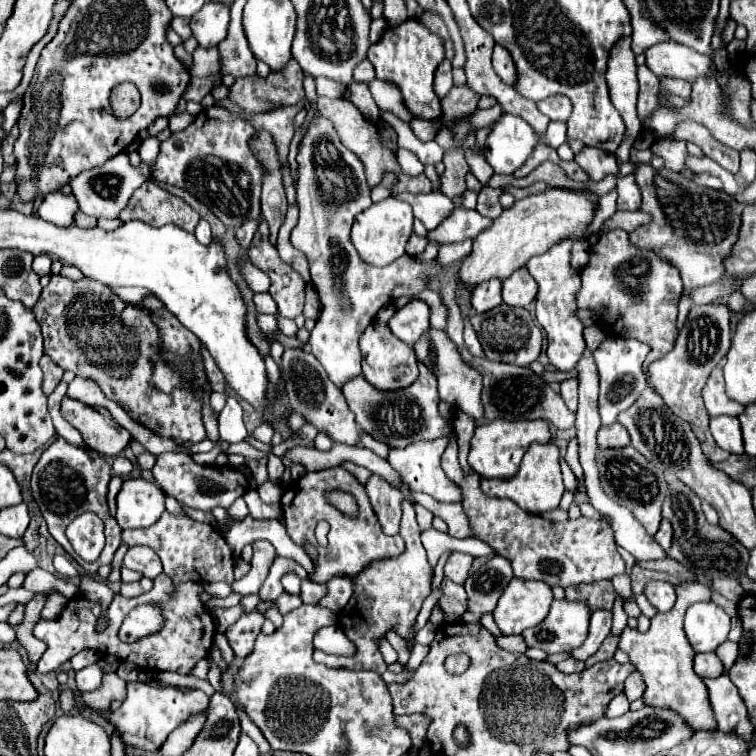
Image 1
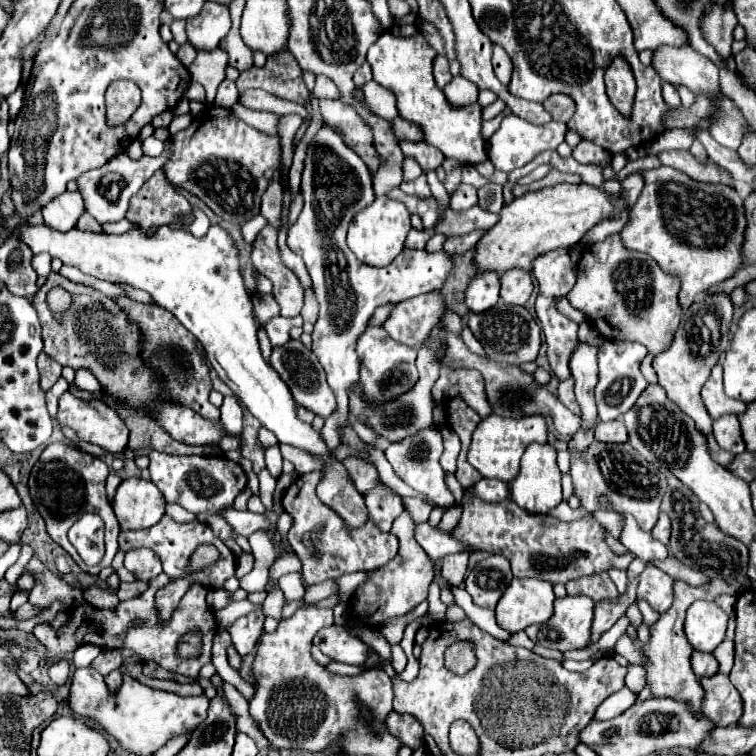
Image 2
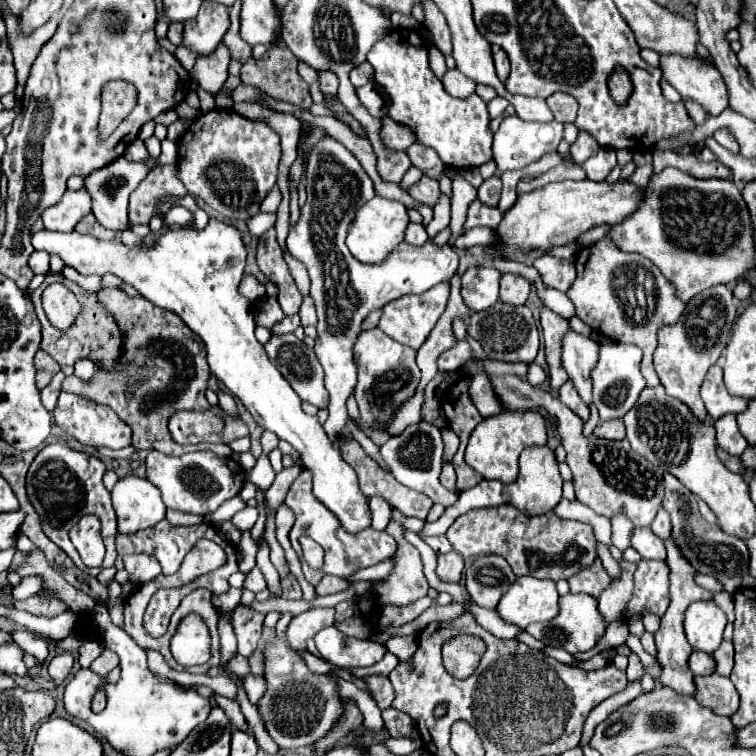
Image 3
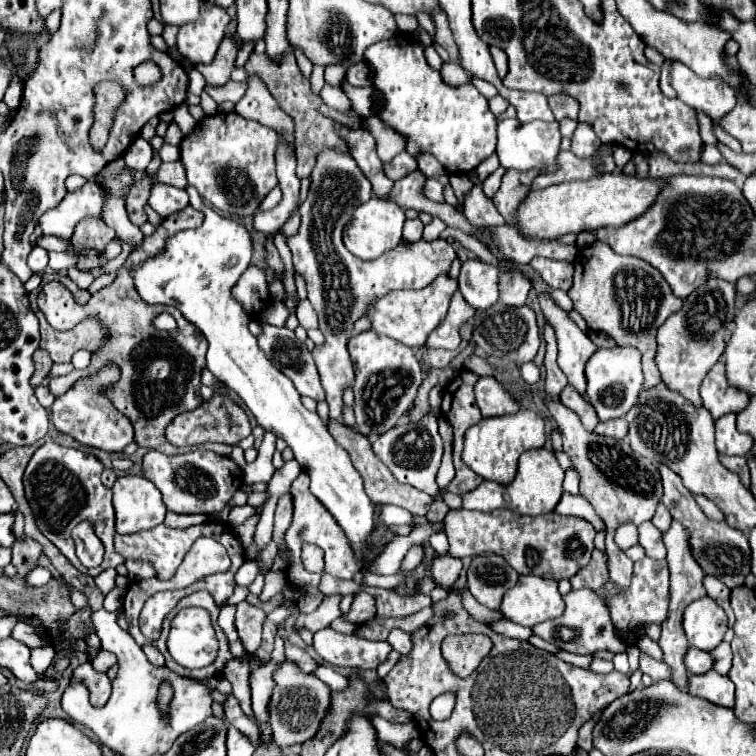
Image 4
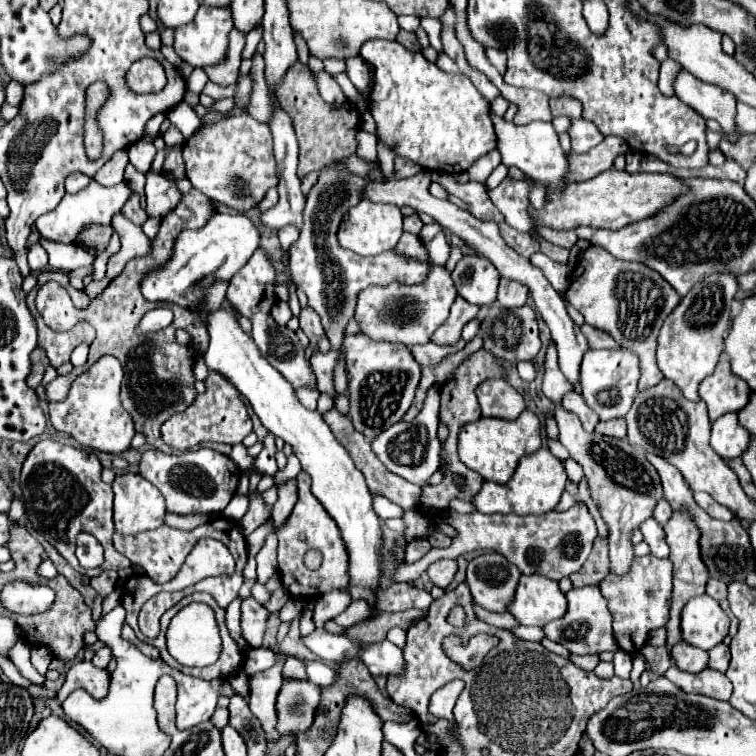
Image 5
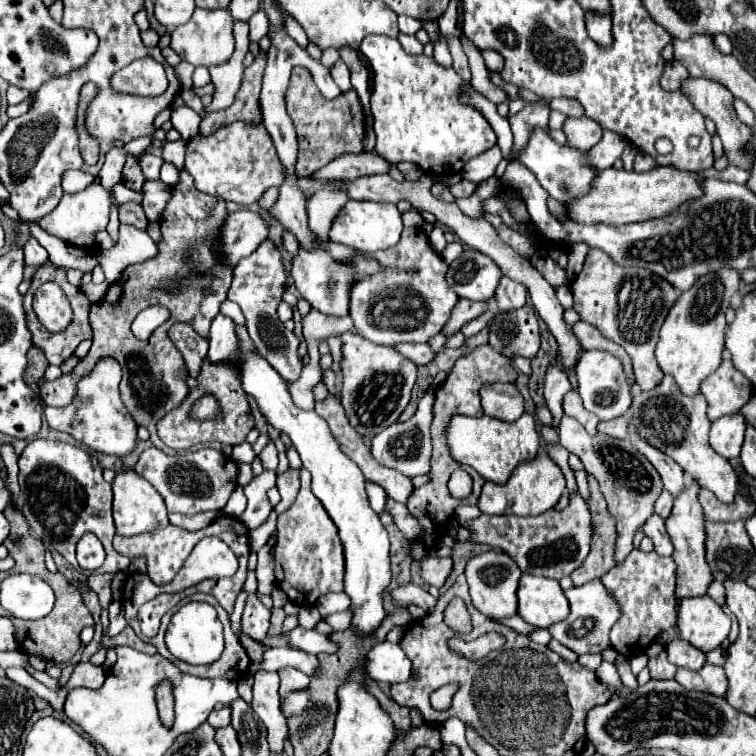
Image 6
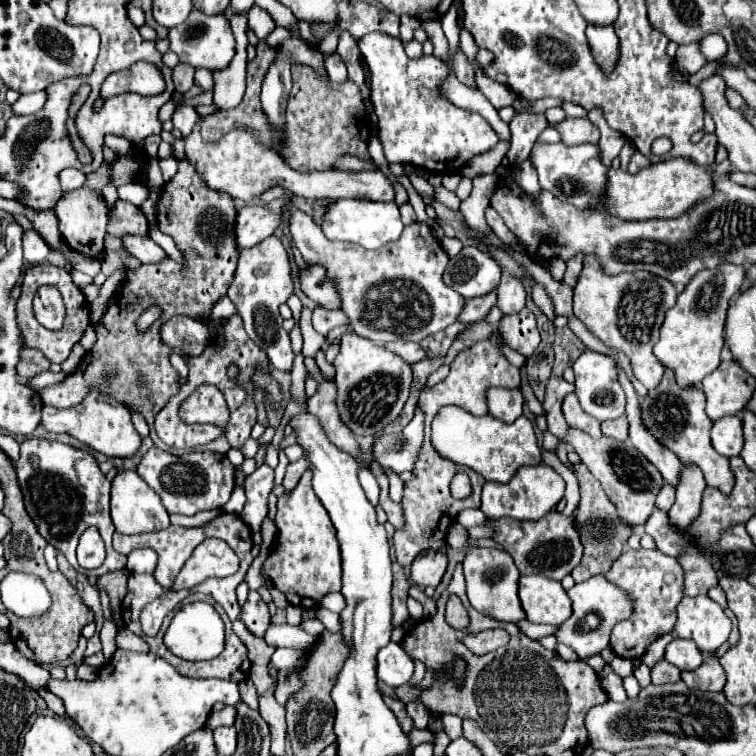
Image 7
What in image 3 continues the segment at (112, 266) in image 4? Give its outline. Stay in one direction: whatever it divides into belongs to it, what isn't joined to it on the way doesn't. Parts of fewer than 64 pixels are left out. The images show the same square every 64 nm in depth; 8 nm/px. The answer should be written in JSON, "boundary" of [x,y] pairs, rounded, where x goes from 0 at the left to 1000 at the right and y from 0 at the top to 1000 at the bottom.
{"boundary":[[[173,296],[172,304],[160,310],[161,320],[171,328],[176,328],[177,324],[188,317],[198,308],[197,298],[177,298]]]}

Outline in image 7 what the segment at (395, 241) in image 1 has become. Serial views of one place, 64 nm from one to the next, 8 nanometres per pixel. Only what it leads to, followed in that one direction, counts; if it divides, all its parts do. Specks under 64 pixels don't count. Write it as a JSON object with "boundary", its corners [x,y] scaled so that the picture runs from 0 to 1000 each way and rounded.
{"boundary":[[[450,262],[442,265],[434,272],[434,280],[429,280],[426,291],[423,291],[423,302],[429,307],[429,312],[434,317],[450,317],[450,320],[466,320],[466,323],[476,323],[487,331],[497,331],[513,320],[526,317],[526,312],[532,310],[532,291],[529,291],[529,280],[521,265],[516,267],[492,267],[492,265],[460,265],[460,262]]]}

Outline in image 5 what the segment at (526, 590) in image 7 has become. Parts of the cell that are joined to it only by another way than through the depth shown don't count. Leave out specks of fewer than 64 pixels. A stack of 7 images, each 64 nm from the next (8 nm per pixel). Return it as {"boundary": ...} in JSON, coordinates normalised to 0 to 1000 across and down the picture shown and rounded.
{"boundary":[[[688,762],[680,794],[672,804],[680,817],[693,828],[720,828],[749,810],[749,788],[741,783],[735,767],[725,767],[722,762]]]}

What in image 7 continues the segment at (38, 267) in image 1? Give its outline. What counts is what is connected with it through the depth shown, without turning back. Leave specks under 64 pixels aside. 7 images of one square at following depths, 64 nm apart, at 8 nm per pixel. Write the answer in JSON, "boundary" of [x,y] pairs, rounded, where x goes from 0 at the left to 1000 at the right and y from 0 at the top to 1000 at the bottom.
{"boundary":[[[34,304],[32,307],[32,344],[40,349],[56,349],[63,339],[63,325],[58,315],[48,304]]]}

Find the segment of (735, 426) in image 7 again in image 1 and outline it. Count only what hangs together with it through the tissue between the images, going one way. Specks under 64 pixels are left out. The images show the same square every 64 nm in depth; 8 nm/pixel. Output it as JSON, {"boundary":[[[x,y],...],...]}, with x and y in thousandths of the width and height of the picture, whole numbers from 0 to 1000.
{"boundary":[[[947,550],[939,556],[939,569],[947,582],[947,587],[955,595],[963,595],[968,601],[981,601],[984,587],[981,587],[981,571],[979,571],[979,558],[971,550]]]}

